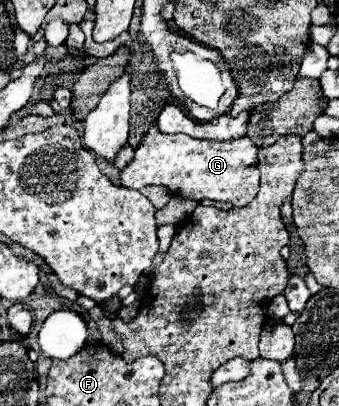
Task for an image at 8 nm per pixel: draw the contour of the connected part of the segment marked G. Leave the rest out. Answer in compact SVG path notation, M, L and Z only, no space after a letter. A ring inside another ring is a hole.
M153 121L151 129L141 139L141 145L135 147L133 161L125 165L125 169L121 169L119 175L121 175L121 185L131 189L141 189L145 185L163 185L173 195L185 199L231 201L235 207L243 207L255 199L259 189L259 177L253 173L255 165L257 165L257 147L247 135L233 141L207 141L207 139L193 139L189 135L165 135L157 131L157 121Z

